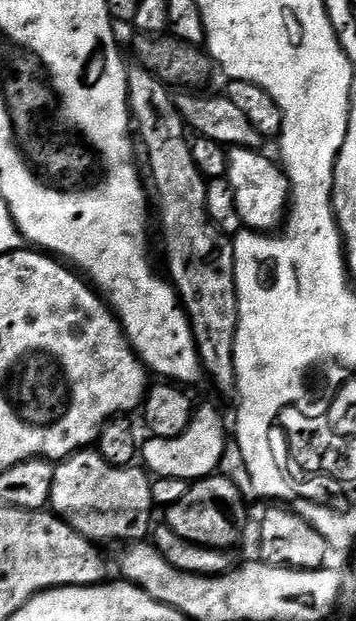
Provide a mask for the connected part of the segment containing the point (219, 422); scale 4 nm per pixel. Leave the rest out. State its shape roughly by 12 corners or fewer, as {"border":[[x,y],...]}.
{"border":[[215,407],[194,412],[181,435],[144,442],[152,476],[216,474],[229,431]]}

